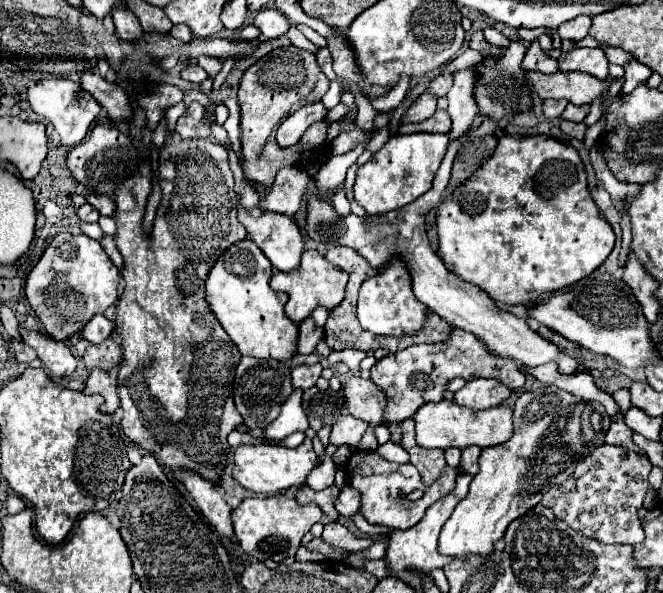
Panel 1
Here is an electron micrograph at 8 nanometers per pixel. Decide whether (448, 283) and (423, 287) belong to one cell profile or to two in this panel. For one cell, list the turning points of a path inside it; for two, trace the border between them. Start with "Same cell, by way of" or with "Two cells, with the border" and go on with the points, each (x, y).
Same cell, by way of (434, 280)

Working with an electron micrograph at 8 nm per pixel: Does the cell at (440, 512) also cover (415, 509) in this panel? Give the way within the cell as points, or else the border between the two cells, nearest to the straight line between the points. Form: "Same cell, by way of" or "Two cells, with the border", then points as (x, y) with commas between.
Two cells, with the border (391, 529), (407, 530), (421, 522), (426, 510), (454, 489), (457, 470)

